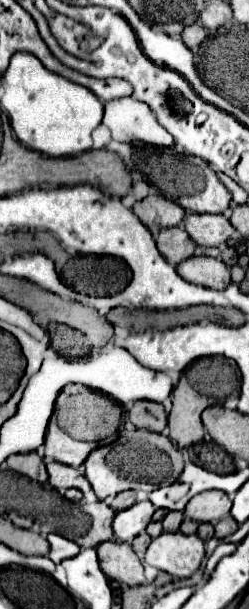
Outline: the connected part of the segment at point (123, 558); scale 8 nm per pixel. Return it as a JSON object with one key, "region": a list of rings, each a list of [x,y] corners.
{"region":[[[113,539],[105,541],[97,547],[97,555],[101,569],[109,579],[127,583],[131,587],[145,583],[143,565],[129,543],[113,541]]]}

